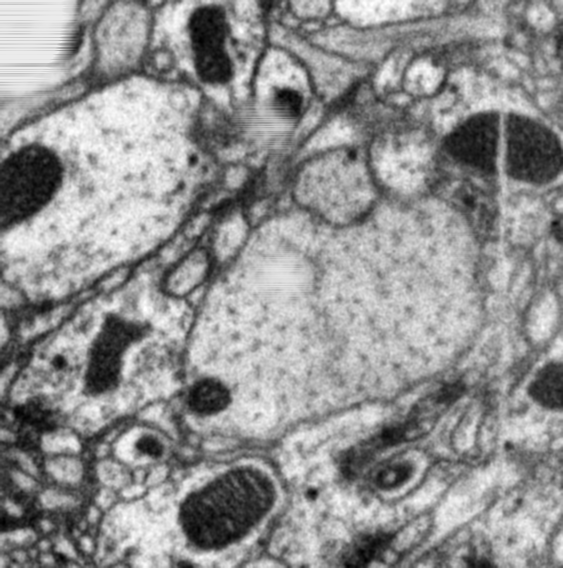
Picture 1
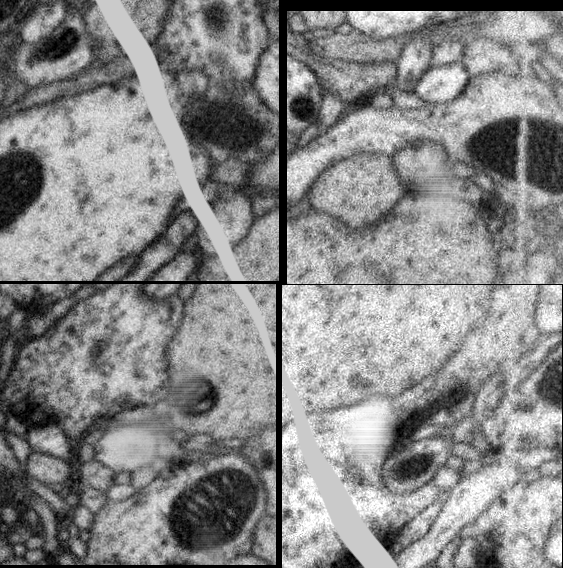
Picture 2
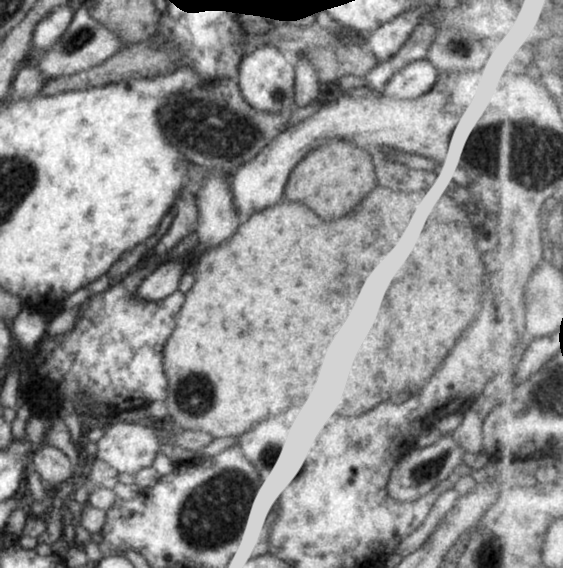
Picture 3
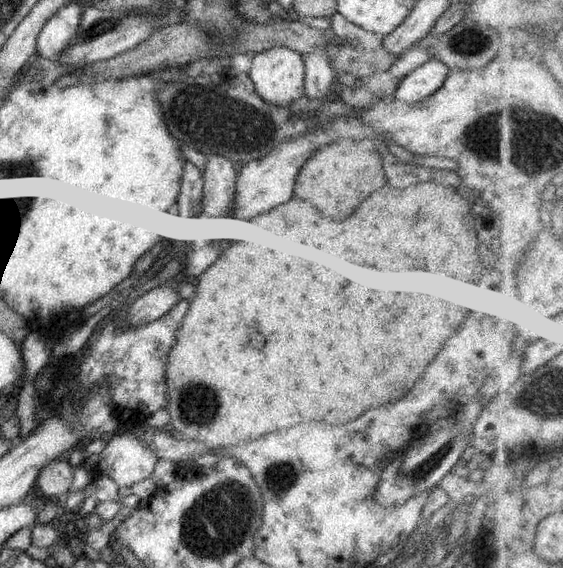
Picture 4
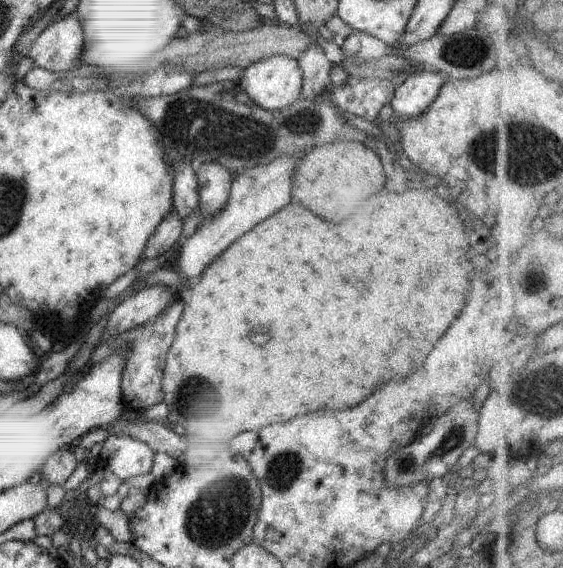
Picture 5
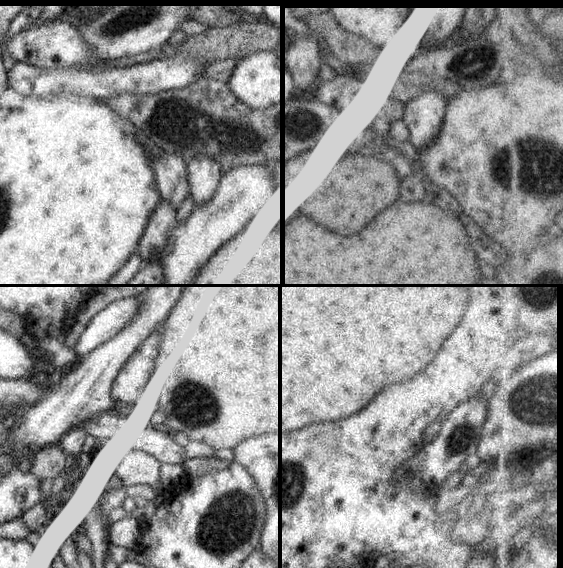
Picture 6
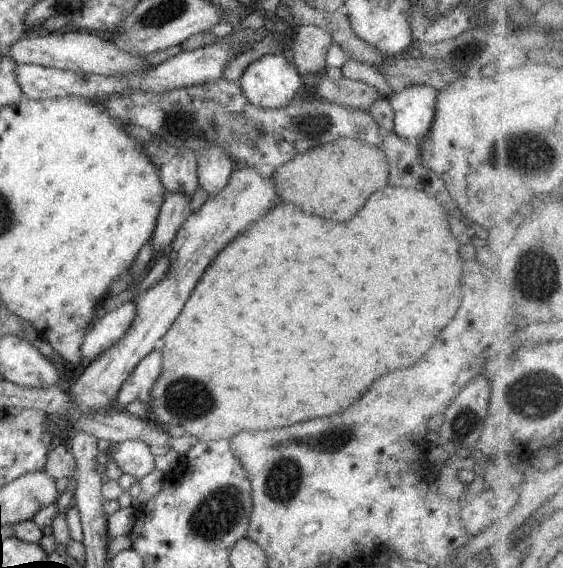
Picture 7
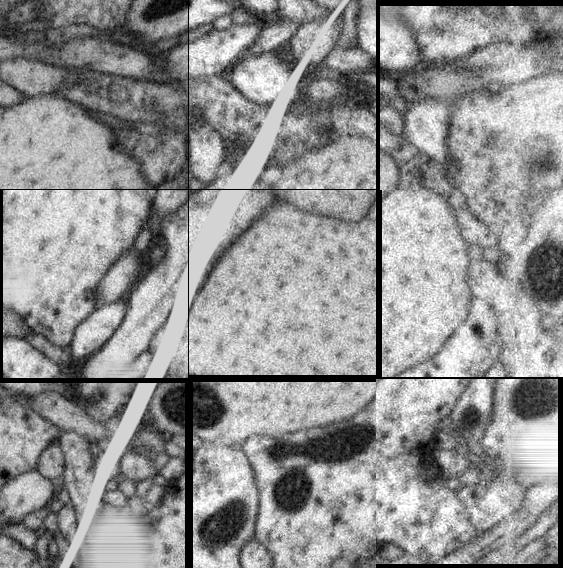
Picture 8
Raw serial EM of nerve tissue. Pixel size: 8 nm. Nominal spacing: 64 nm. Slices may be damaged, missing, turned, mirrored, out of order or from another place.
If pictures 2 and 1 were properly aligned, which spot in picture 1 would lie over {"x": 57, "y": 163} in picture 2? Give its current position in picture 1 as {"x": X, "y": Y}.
{"x": 67, "y": 163}

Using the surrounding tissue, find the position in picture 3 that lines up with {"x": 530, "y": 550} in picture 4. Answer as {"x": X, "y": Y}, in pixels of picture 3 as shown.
{"x": 536, "y": 551}

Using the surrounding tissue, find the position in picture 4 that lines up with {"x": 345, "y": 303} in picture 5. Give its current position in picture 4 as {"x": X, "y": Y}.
{"x": 343, "y": 312}

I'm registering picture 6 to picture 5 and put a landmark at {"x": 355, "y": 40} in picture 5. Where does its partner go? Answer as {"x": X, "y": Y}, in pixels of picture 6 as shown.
{"x": 345, "y": 40}

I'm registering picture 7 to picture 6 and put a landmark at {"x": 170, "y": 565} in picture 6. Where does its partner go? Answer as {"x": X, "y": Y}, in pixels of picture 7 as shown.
{"x": 162, "y": 555}

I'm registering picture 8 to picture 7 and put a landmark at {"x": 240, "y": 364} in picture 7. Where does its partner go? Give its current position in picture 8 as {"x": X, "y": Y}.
{"x": 247, "y": 363}

